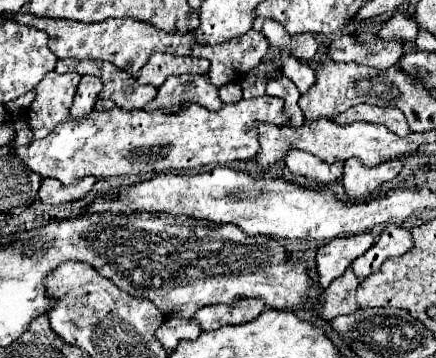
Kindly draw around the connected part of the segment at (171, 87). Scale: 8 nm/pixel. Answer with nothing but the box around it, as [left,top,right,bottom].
[144,74,222,112]

